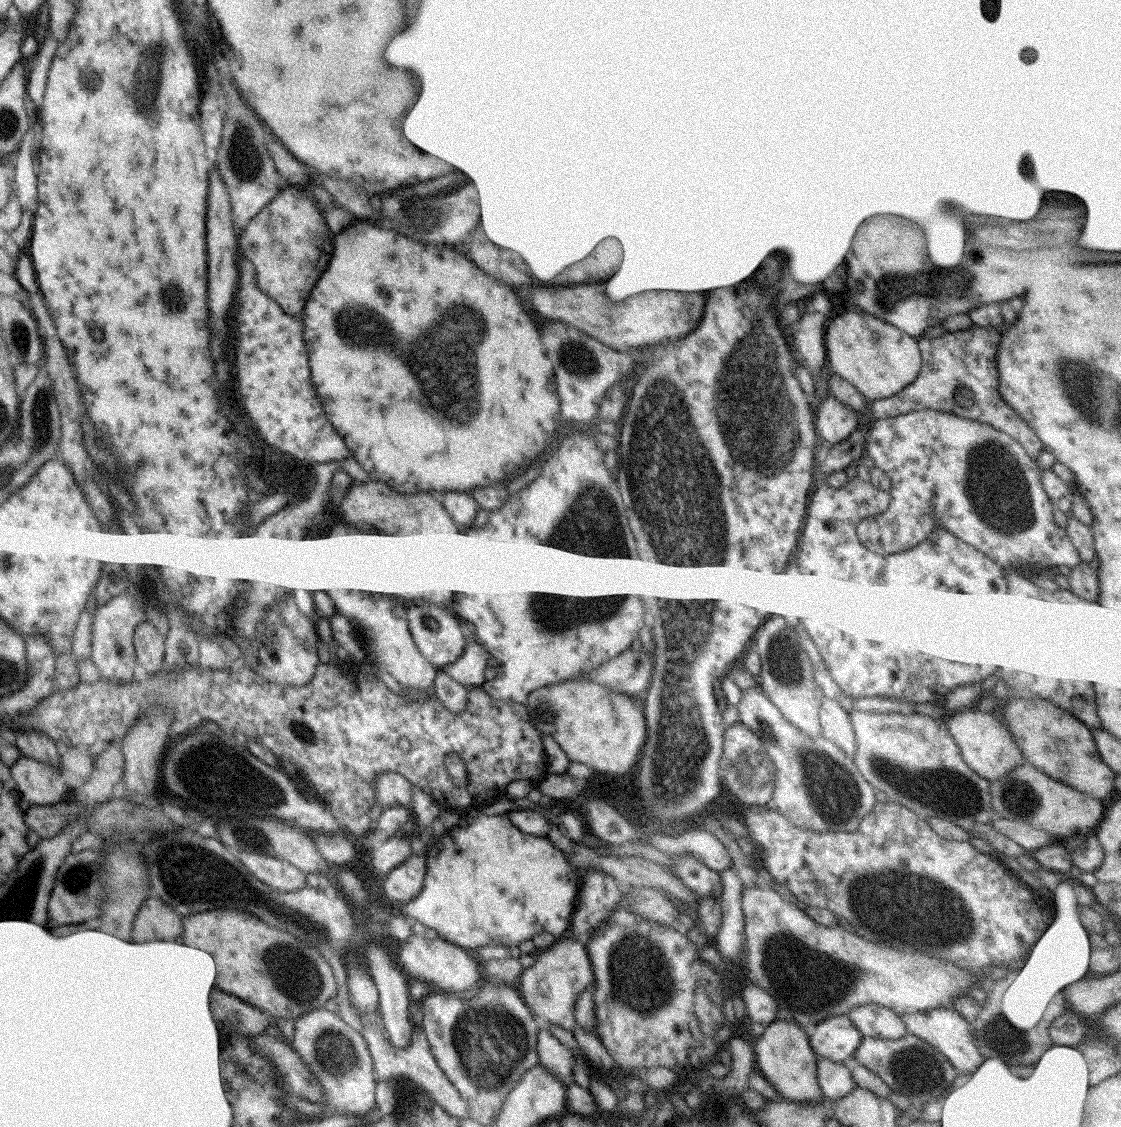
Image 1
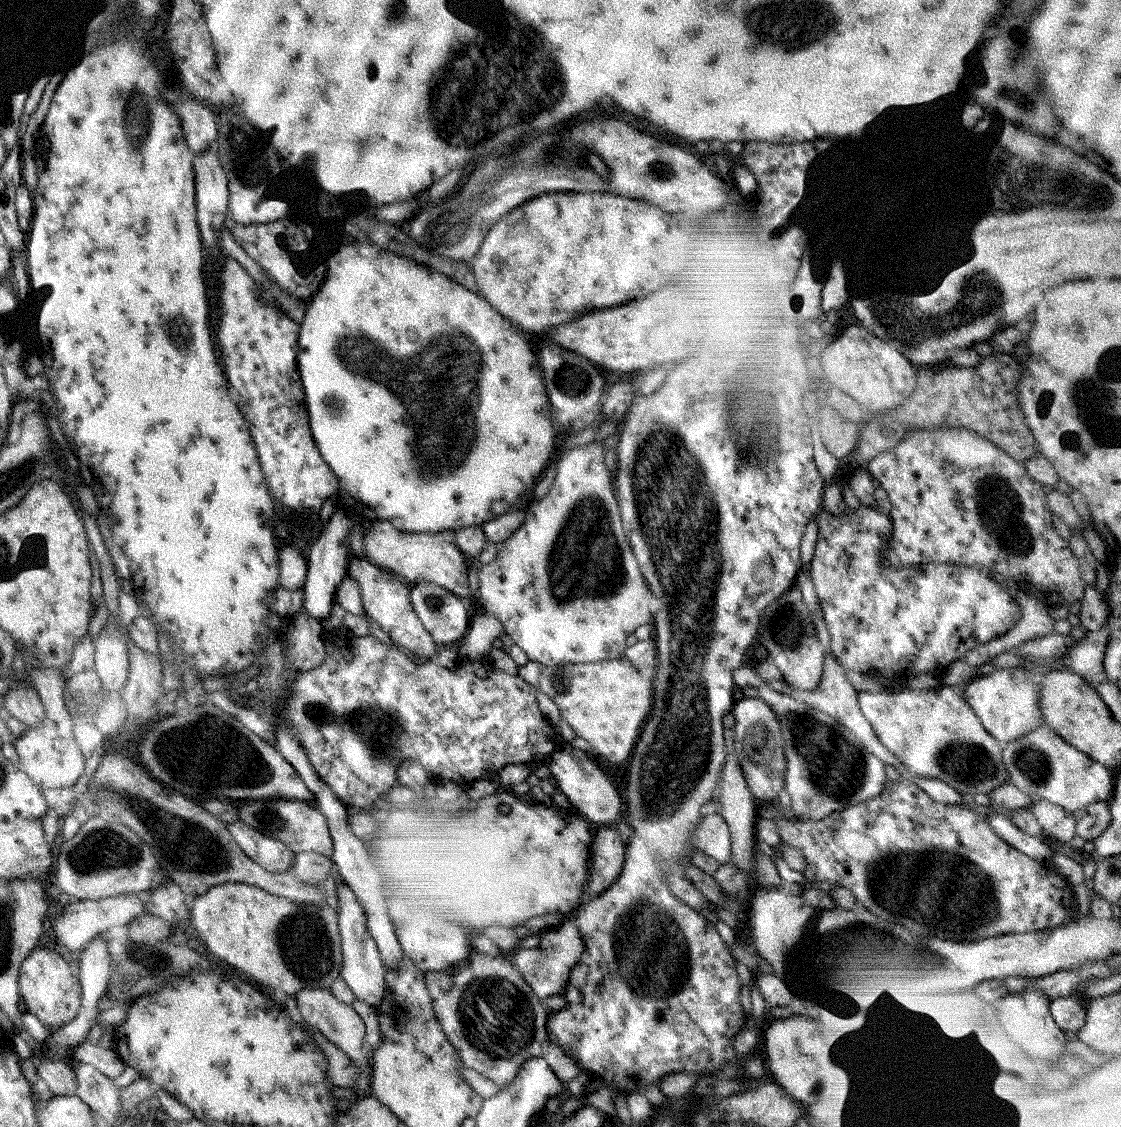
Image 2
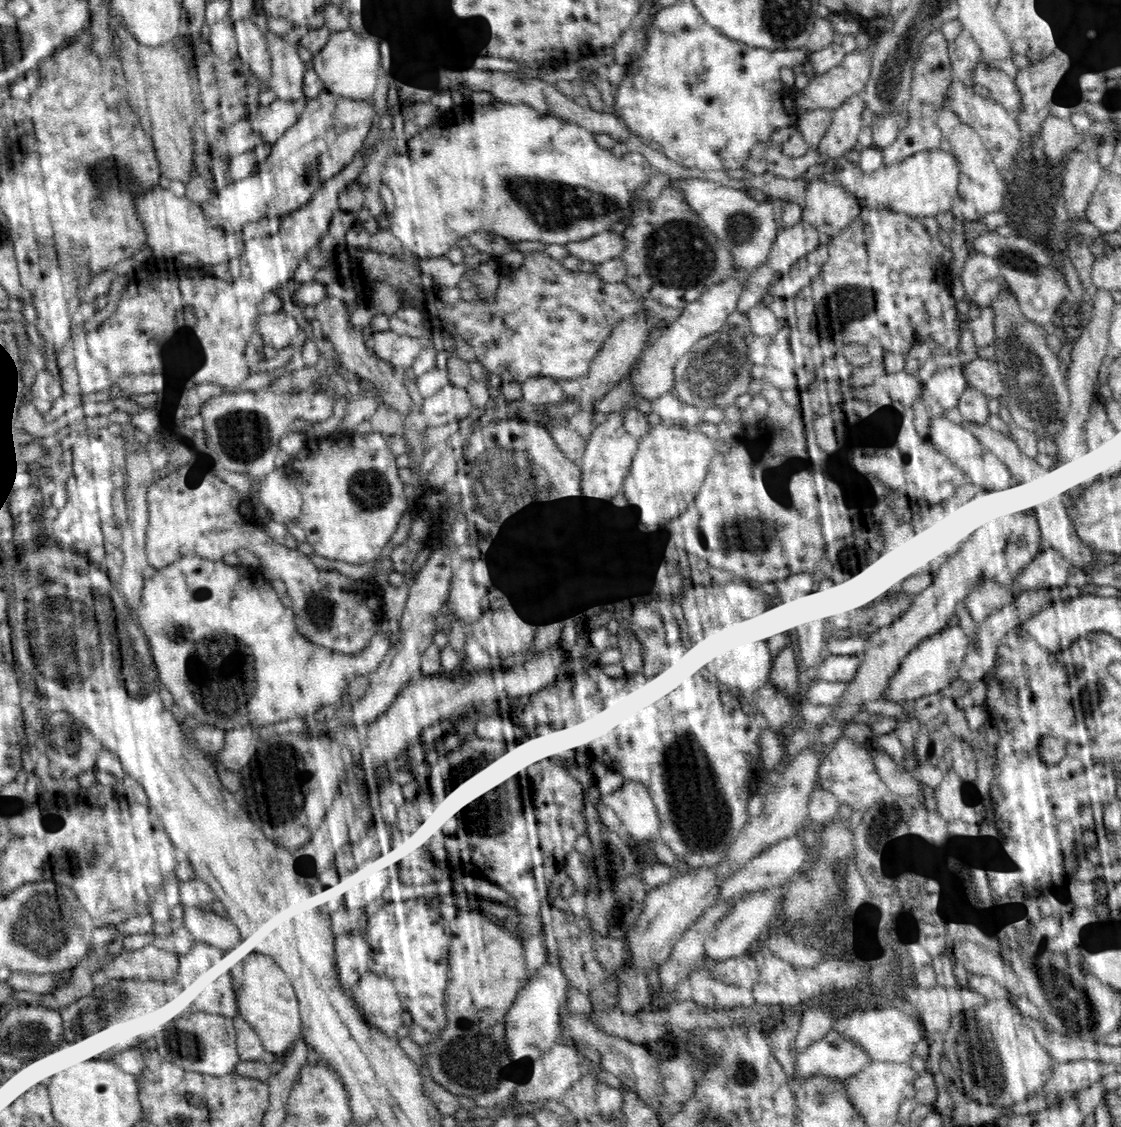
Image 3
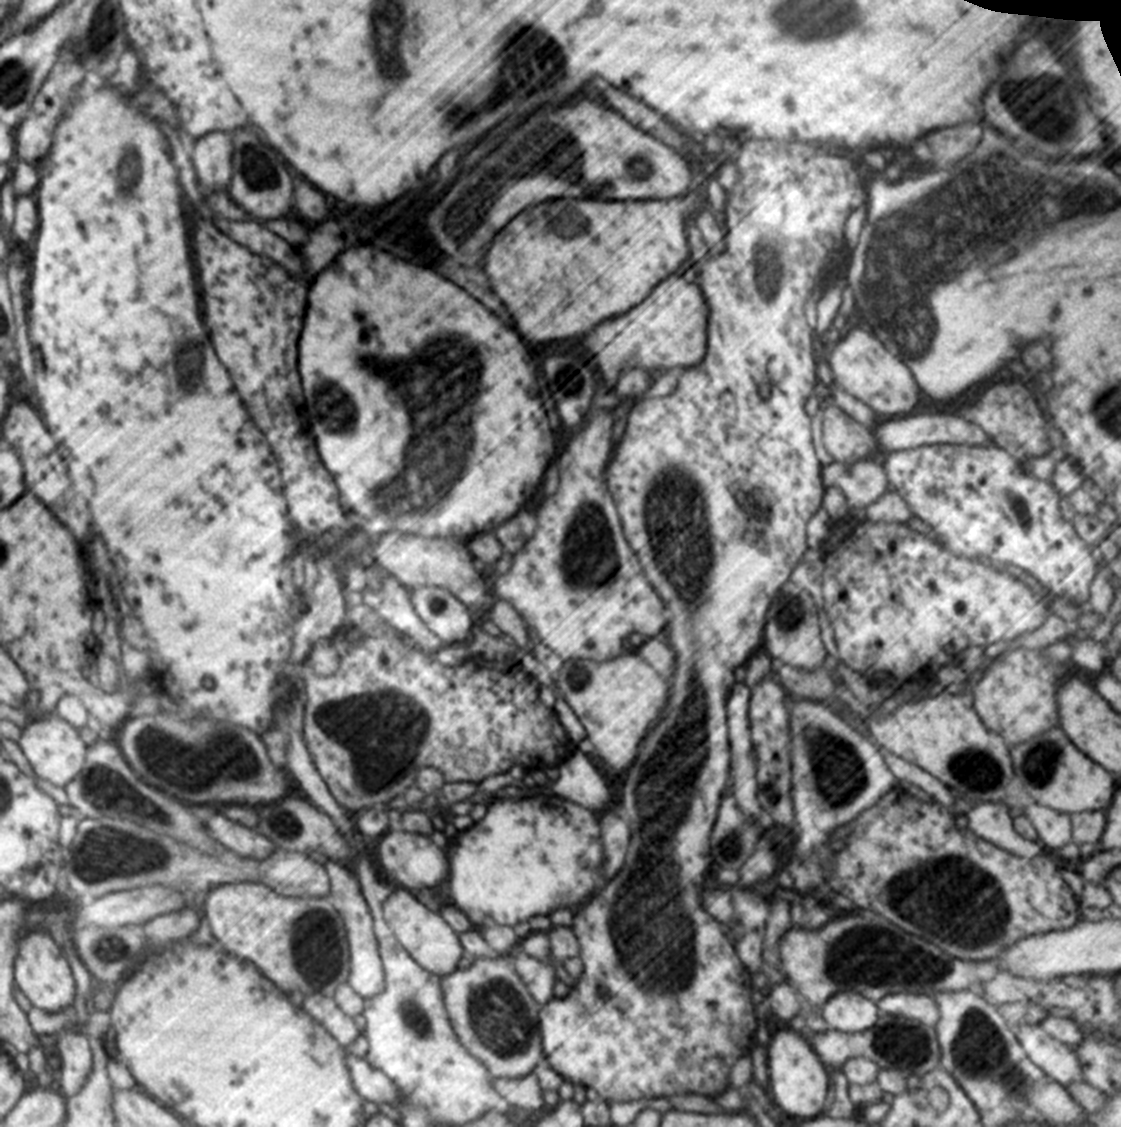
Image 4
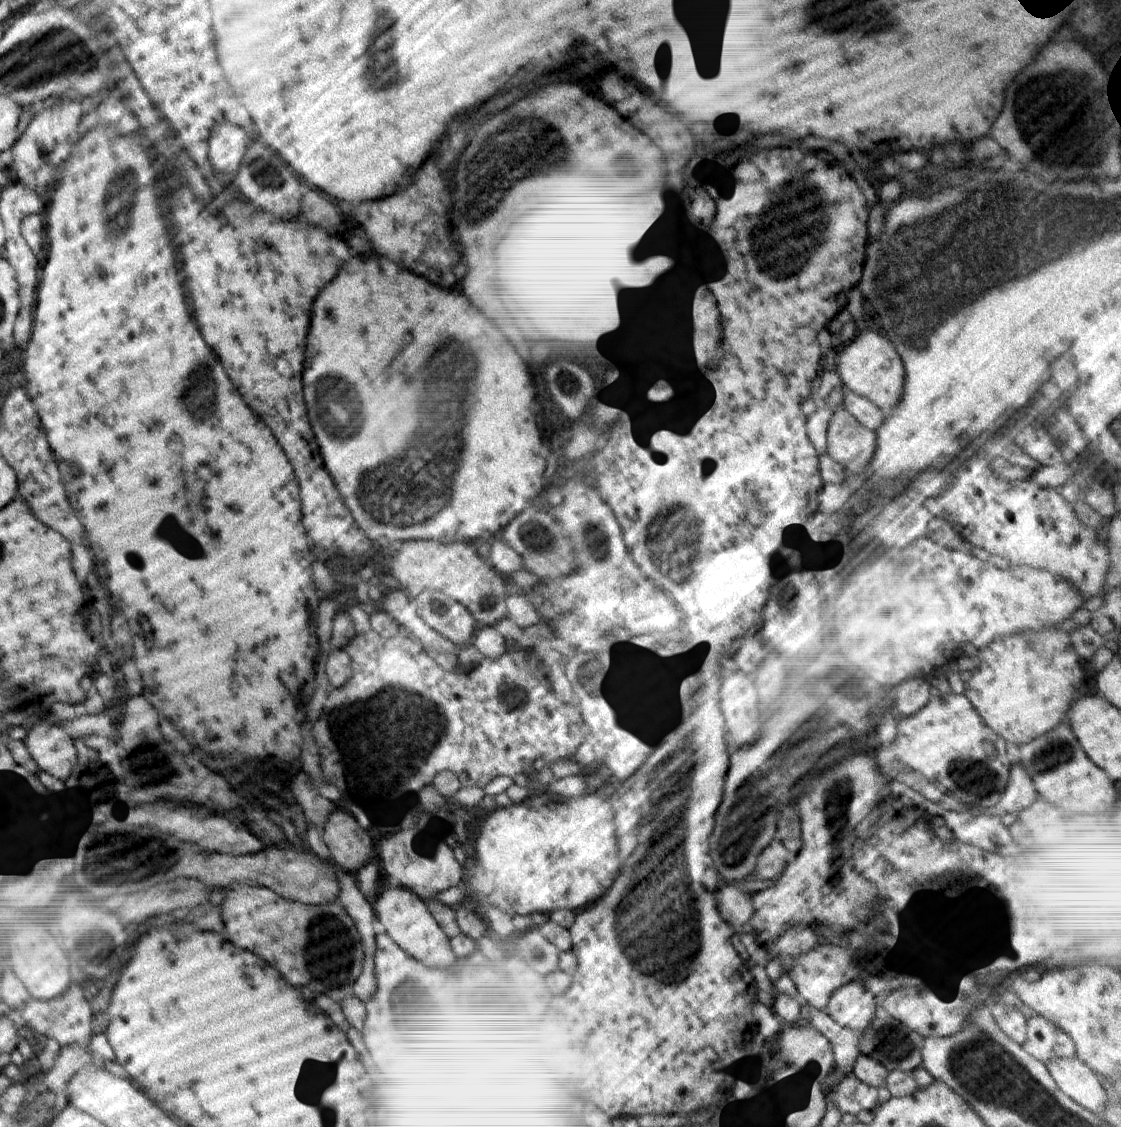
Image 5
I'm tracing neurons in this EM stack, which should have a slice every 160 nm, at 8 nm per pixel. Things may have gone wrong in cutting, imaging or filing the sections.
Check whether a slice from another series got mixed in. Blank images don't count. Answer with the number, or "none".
3

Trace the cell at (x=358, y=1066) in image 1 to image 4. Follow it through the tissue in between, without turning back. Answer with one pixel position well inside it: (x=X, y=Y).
(x=323, y=1009)

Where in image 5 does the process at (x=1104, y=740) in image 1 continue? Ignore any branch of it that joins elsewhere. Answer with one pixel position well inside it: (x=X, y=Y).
(x=1114, y=682)

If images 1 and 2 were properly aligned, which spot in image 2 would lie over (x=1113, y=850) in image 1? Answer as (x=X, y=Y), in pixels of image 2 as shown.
(x=1117, y=815)

